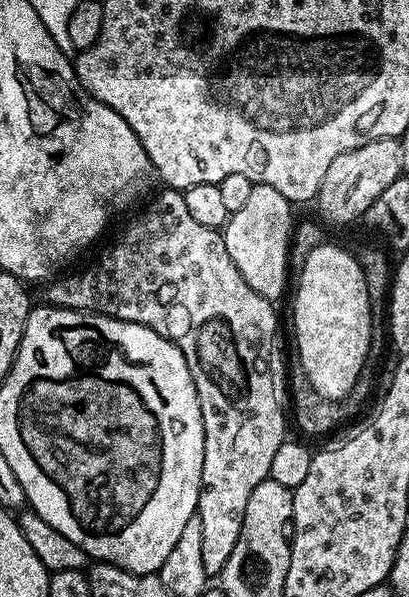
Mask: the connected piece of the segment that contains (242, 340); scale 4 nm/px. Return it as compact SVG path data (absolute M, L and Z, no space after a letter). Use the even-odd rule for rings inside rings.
M170 187L164 188L162 190L164 193L159 193L151 201L151 207L144 211L136 221L131 221L123 229L123 234L92 263L88 269L83 269L80 273L75 273L72 277L60 276L58 279L52 280L50 284L46 286L47 297L45 297L46 304L57 305L60 309L82 309L89 313L102 313L105 317L116 317L122 321L128 321L129 323L137 323L138 325L144 325L149 327L153 331L157 331L157 335L162 337L167 337L175 346L177 346L182 353L185 355L185 363L189 367L191 372L191 378L195 384L195 389L199 393L199 406L201 407L201 415L203 416L203 438L205 439L205 447L203 448L203 470L201 471L201 487L199 488L199 508L197 510L197 515L201 519L201 564L205 566L205 571L207 572L208 578L215 579L222 574L225 563L229 563L229 555L233 552L233 547L237 543L237 535L241 531L241 523L245 519L245 503L249 503L249 495L253 495L253 487L257 487L257 483L268 480L271 476L271 464L273 463L273 455L277 451L277 447L281 447L281 443L288 436L287 425L289 429L289 421L283 418L283 409L285 413L285 405L279 402L279 393L275 390L275 377L271 374L271 348L275 345L275 324L278 323L279 317L275 314L276 306L272 302L265 300L261 295L257 295L257 291L253 291L253 287L249 287L249 283L245 283L245 279L241 275L241 271L237 271L237 267L233 263L233 259L229 259L229 251L225 247L223 242L222 232L213 227L204 227L202 223L197 223L197 219L193 219L193 215L189 215L189 207L185 207L185 199L183 198L182 192L178 189L173 189Z

